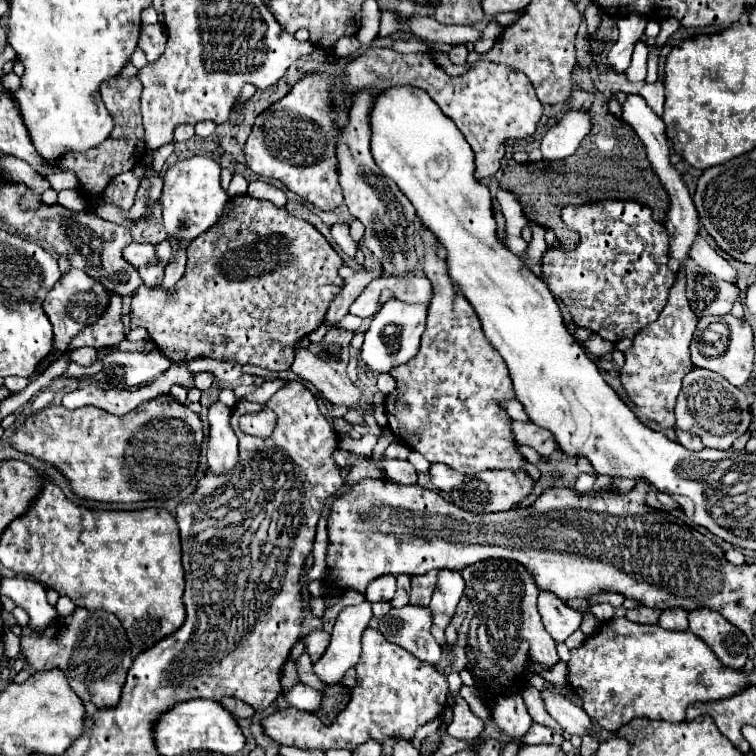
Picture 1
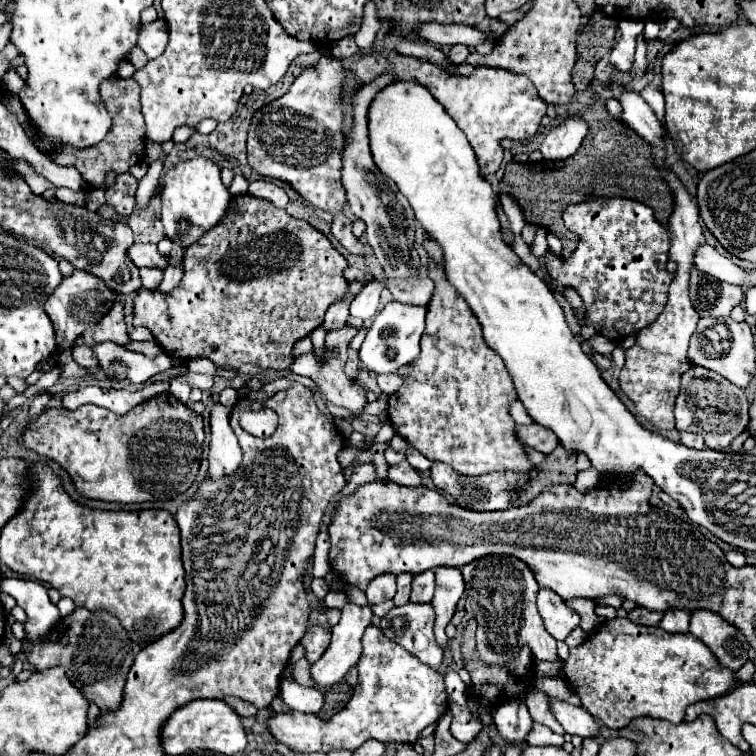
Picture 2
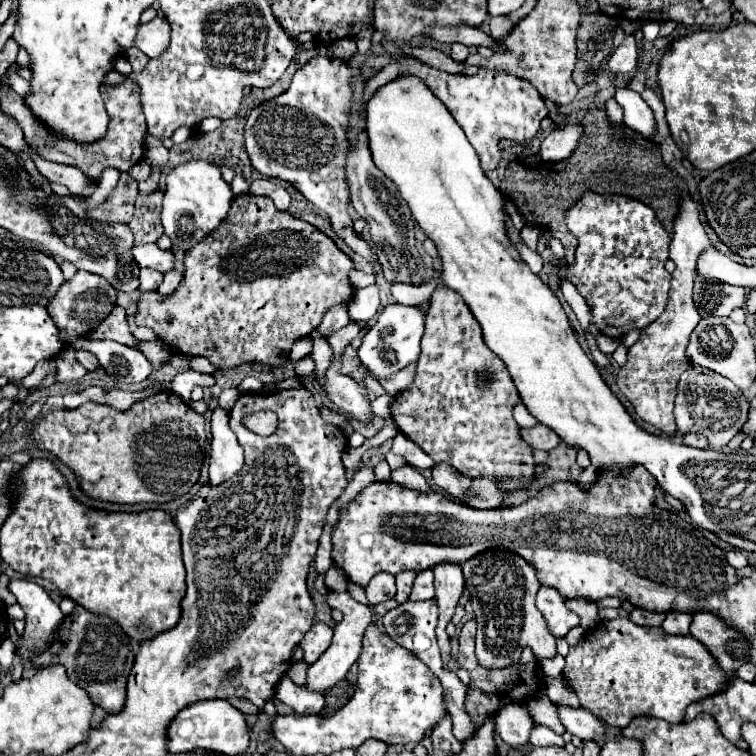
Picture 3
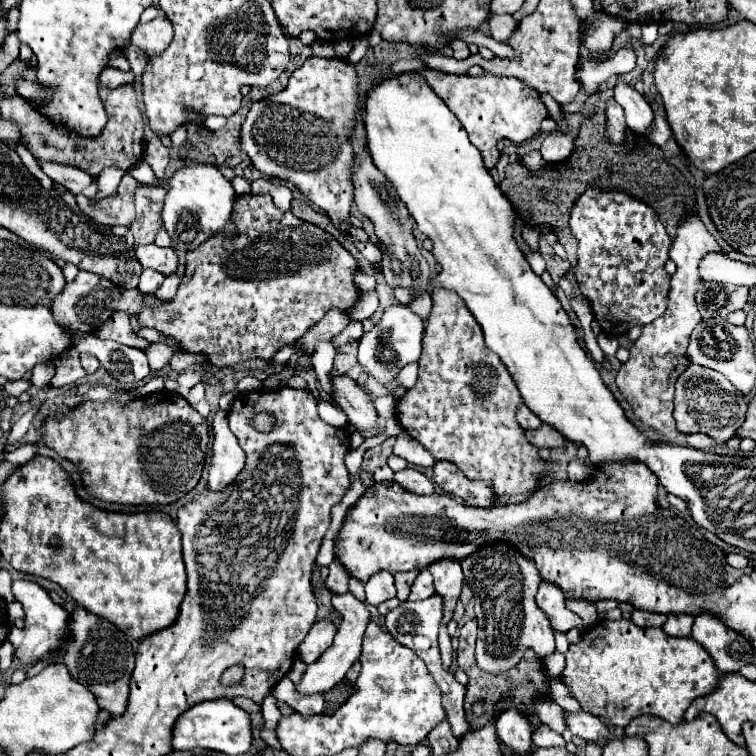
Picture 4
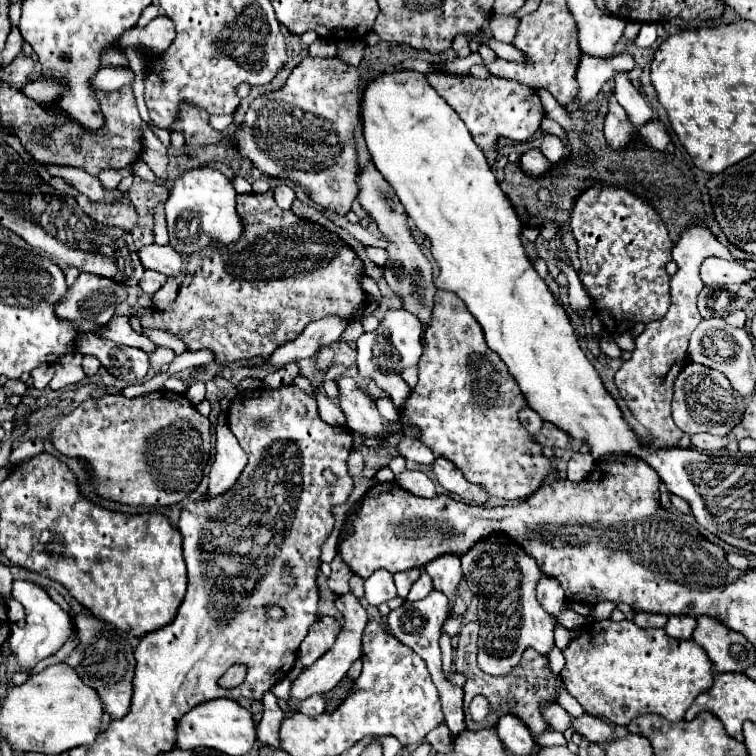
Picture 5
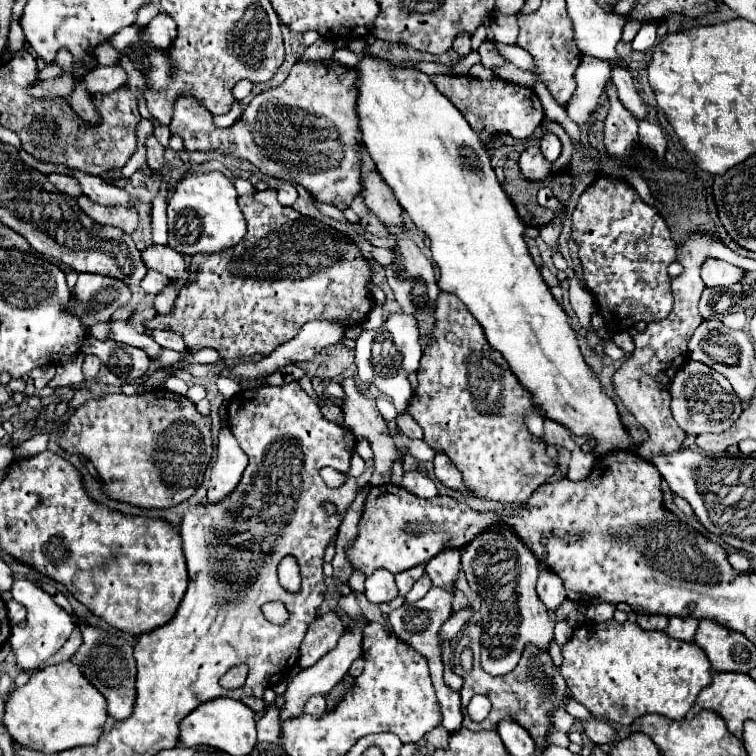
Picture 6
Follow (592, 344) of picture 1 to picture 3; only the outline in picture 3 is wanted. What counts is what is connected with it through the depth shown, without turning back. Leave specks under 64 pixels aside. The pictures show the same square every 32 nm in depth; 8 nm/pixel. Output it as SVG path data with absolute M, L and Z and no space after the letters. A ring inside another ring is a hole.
M598 334L598 336L596 336L596 344L598 344L598 350L600 350L600 352L604 352L606 356L612 356L612 352L614 352L616 346L618 346L618 340L608 338L608 336L604 336L604 334Z

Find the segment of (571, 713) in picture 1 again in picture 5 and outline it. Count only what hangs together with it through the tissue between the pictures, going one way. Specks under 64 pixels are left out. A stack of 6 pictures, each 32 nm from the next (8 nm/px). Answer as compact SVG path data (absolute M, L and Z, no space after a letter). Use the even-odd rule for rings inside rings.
M590 714L572 718L570 726L576 734L580 734L582 738L596 742L596 744L606 744L606 742L610 742L610 736L612 736L612 728L604 720L590 716Z

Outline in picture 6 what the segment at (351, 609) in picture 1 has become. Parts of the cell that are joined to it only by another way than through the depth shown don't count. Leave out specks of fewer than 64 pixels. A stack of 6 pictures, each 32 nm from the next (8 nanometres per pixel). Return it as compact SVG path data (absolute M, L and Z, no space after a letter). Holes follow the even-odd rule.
M352 594L342 596L342 598L338 600L338 608L344 610L344 612L348 614L348 618L352 620L352 624L346 628L344 636L340 636L336 648L334 648L332 652L328 652L328 656L322 656L312 668L300 670L300 674L294 676L294 678L290 680L288 692L286 692L286 696L284 696L286 704L284 704L282 716L280 716L282 722L288 720L288 718L294 718L294 716L298 716L298 714L302 714L304 702L306 702L310 696L314 696L314 694L328 694L328 692L342 680L342 676L348 672L350 664L352 664L356 658L362 656L362 626L364 626L364 612L362 612L362 608L358 606L356 596L352 596Z

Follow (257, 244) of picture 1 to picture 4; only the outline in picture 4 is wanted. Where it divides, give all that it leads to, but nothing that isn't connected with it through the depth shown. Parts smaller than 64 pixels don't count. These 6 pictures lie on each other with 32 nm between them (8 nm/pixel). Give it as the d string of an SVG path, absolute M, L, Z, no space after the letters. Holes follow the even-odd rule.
M268 194L236 198L232 220L236 220L236 240L214 236L186 254L186 274L172 300L160 302L154 294L144 296L144 306L138 312L140 326L174 338L184 352L208 356L210 364L218 368L230 368L252 358L270 362L280 348L302 338L328 310L340 308L348 312L356 304L358 288L352 282L356 260L322 228L296 218L292 212L278 210Z

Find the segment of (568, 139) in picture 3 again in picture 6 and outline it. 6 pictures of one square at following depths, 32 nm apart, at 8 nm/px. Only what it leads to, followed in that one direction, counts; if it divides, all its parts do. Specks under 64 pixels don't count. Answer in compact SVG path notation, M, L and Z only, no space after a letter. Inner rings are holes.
M546 132L546 134L542 136L542 140L540 140L540 150L542 150L542 154L544 154L544 158L546 158L548 162L554 162L554 160L560 156L560 152L562 152L562 144L560 144L558 136Z

